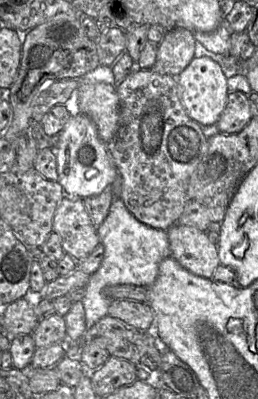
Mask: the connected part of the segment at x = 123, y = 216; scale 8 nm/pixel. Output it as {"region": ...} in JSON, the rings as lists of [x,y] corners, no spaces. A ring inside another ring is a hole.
{"region":[[[113,198],[109,213],[103,223],[97,228],[100,243],[104,246],[104,258],[96,272],[90,275],[85,286],[85,295],[82,303],[85,310],[86,330],[96,324],[101,318],[108,315],[112,300],[104,296],[104,289],[113,285],[135,285],[150,287],[157,279],[161,262],[170,256],[170,247],[167,231],[149,227],[138,221],[126,208],[120,198]]]}

